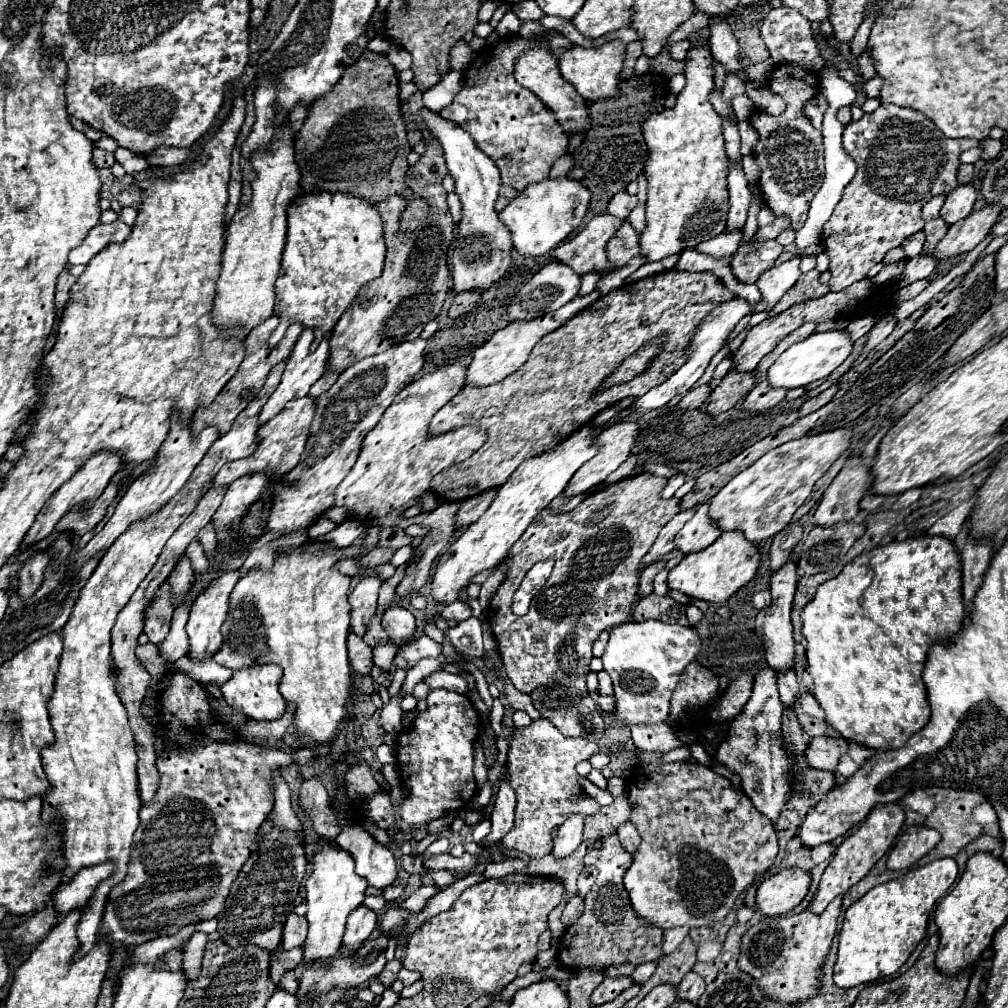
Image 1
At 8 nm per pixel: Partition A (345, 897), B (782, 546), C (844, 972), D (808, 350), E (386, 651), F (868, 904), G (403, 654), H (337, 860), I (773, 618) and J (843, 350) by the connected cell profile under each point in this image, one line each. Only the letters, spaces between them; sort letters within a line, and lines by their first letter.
A H
B
C F
D J
E
G
I

